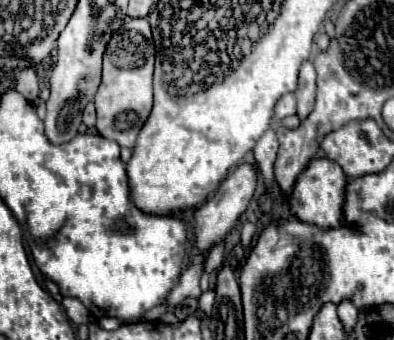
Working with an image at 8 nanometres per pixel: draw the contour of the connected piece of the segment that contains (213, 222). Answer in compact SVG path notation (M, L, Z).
M241 163L233 173L229 173L221 181L215 195L209 197L201 209L197 209L197 213L195 213L195 241L201 251L207 251L211 245L215 245L217 241L221 241L229 235L229 231L235 227L237 219L247 211L249 201L253 199L255 187L257 187L257 167L249 165L249 163Z

